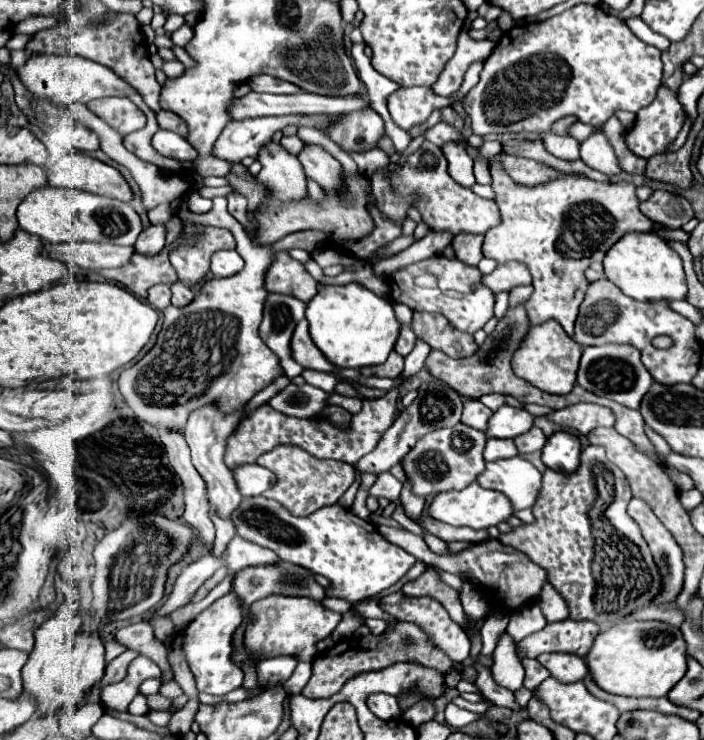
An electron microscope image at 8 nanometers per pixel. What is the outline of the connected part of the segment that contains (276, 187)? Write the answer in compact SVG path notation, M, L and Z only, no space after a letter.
M272 140L262 146L262 150L258 152L258 162L262 164L262 170L256 178L278 200L308 196L306 174L302 170L302 164L282 144Z

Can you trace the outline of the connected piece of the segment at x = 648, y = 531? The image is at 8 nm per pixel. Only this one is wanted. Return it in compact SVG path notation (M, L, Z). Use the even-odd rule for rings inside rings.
M632 498L628 504L628 514L638 522L642 536L648 542L652 556L658 562L658 568L662 570L662 582L666 590L662 592L662 600L658 598L658 602L654 604L660 604L664 600L674 600L682 590L684 582L684 560L678 542L664 528L664 524L656 518L652 508L644 500Z

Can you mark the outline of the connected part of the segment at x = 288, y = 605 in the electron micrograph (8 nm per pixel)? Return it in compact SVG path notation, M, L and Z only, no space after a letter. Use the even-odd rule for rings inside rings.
M262 598L262 602L254 602L254 606L248 610L244 646L254 654L262 654L264 658L294 654L304 662L312 662L318 656L316 642L330 636L340 620L342 614L328 610L322 606L322 602L310 598Z

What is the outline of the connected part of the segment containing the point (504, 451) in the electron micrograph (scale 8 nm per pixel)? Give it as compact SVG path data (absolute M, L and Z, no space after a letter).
M488 438L486 450L484 450L484 460L500 460L500 458L512 458L518 456L518 450L512 440L500 440L500 438Z

